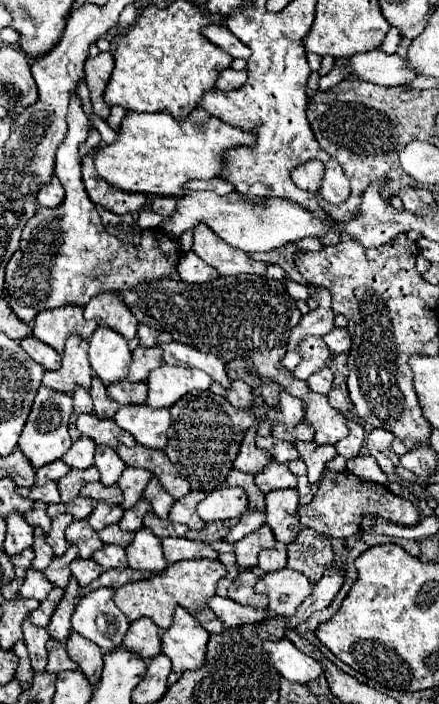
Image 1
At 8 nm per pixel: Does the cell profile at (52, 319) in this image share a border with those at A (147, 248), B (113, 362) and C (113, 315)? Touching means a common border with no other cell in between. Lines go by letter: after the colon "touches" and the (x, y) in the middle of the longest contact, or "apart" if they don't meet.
A: touches (56, 308)
B: touches (93, 331)
C: touches (90, 319)

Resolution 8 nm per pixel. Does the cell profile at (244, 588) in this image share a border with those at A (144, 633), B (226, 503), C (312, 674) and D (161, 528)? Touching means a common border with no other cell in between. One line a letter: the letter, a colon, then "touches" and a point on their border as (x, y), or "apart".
A: apart
B: apart
C: apart
D: apart

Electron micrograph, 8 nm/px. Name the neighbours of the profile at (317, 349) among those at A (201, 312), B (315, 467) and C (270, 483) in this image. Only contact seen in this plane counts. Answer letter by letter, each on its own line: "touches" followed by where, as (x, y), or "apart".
A: touches (297, 378)
B: apart
C: apart

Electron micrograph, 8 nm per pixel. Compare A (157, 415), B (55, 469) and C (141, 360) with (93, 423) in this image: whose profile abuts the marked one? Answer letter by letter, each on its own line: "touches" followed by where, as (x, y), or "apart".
A: touches (124, 430)
B: apart
C: apart

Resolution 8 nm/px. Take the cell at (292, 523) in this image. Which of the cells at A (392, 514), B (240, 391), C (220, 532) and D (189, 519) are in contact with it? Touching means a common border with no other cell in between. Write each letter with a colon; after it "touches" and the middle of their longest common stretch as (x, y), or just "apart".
A: touches (298, 517)
B: apart
C: apart
D: apart

